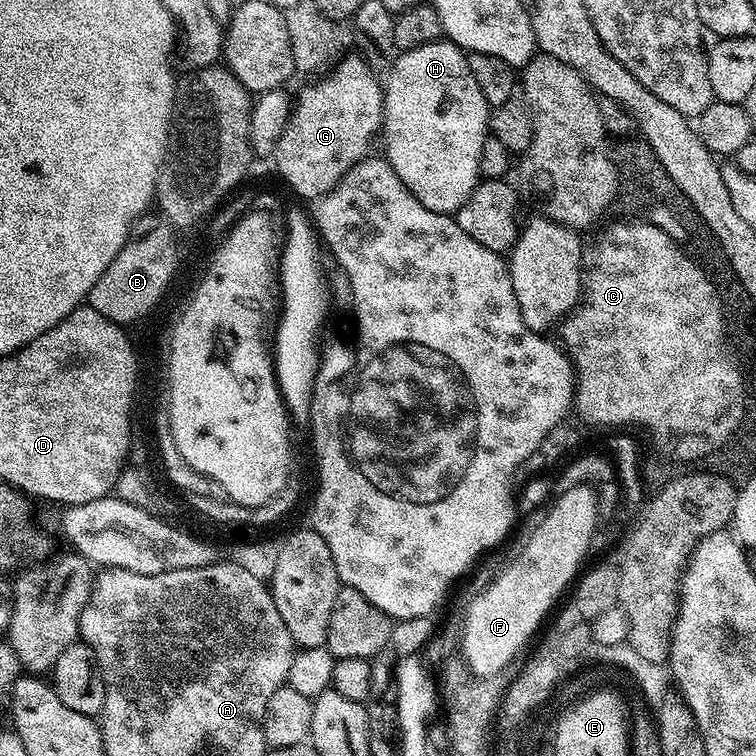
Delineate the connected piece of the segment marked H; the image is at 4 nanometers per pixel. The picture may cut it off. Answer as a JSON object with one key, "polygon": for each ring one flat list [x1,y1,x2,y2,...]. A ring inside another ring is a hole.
{"polygon":[[441,38,434,44,418,46,409,52,401,52,395,58,397,60,393,62,392,69,388,72,388,80,386,76,382,84,384,89,382,140,384,136,385,152,383,152,383,155,394,170,394,174,398,174,398,178,402,178,406,190,410,190,410,194,414,194,414,198,418,198,418,202,422,202,422,206,426,206,435,212,454,214,466,202,466,198,470,198,470,194,476,189,477,183,481,179,478,157,482,155,482,142,484,141,484,137,489,135,490,132,488,126,488,118,490,115,488,103,486,102,486,98,482,98,482,90,478,90,478,82,474,82,474,74,470,74,468,57,464,49,459,48,457,44,453,44,447,39]]}

